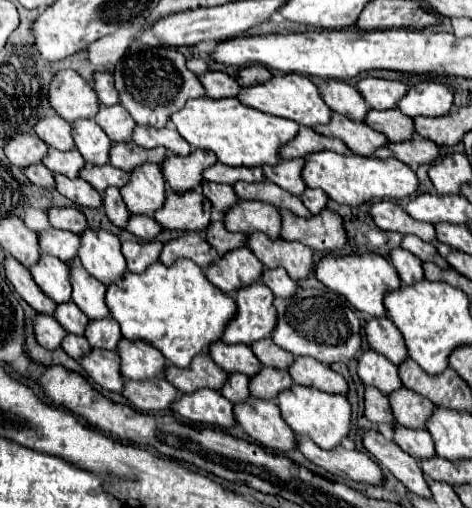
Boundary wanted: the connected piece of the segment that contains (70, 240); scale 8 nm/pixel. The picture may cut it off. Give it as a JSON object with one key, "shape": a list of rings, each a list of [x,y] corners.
{"shape":[[[47,229],[39,233],[39,247],[45,255],[55,255],[61,261],[71,261],[79,251],[79,235],[65,229]]]}

